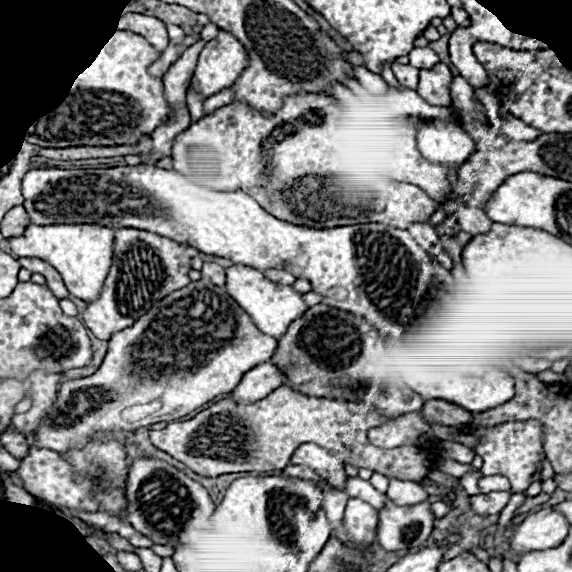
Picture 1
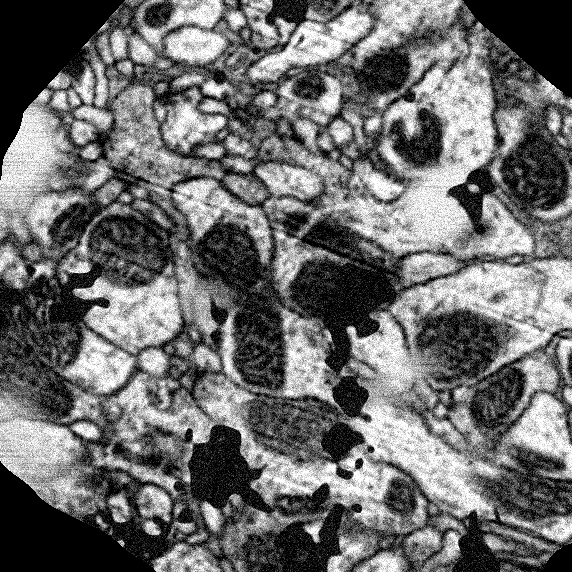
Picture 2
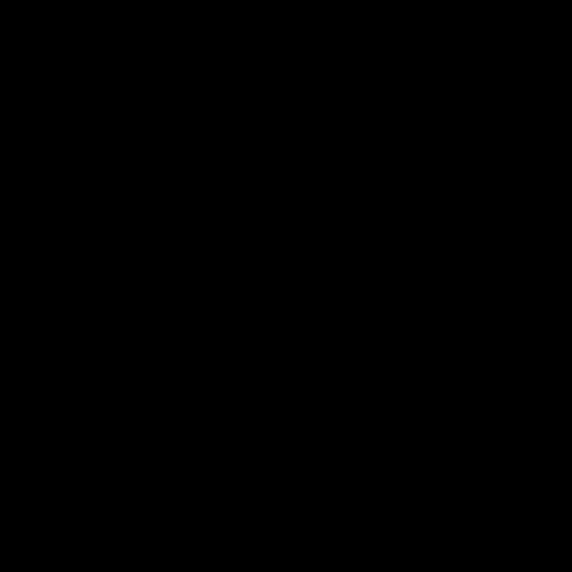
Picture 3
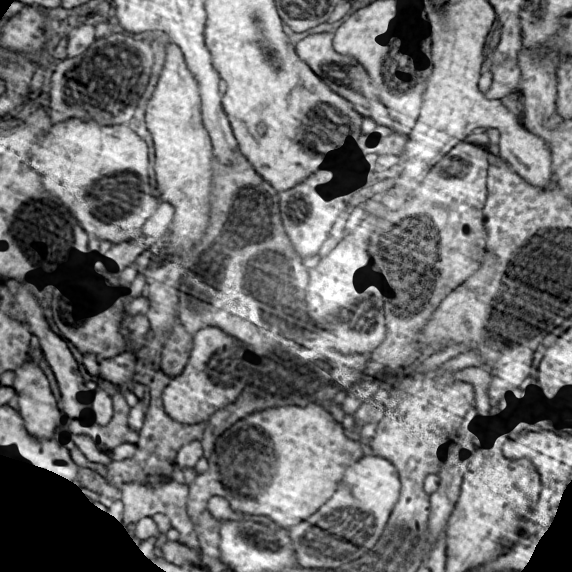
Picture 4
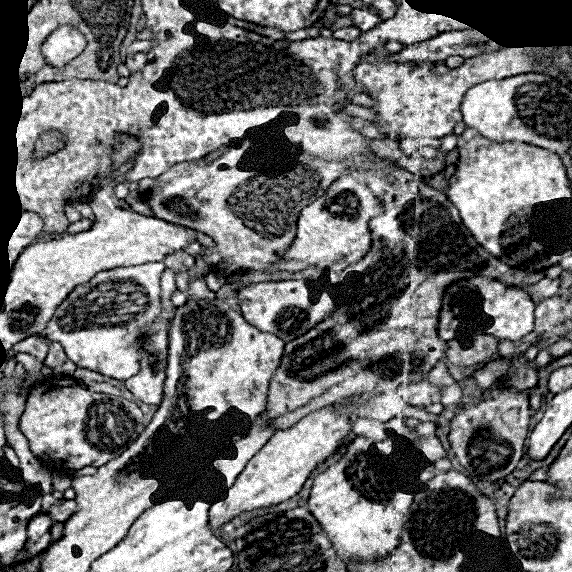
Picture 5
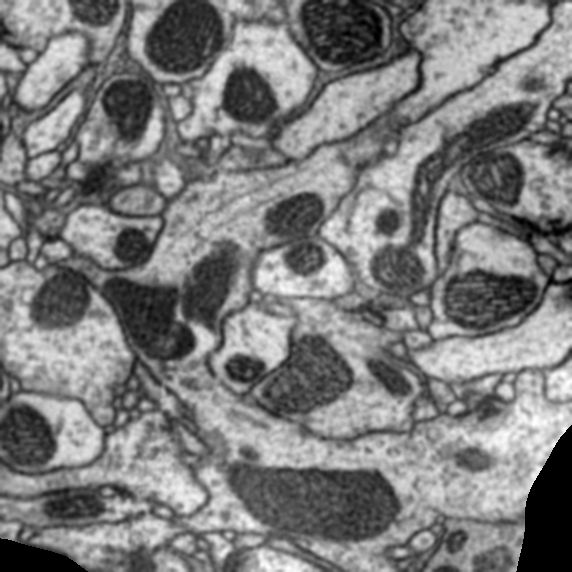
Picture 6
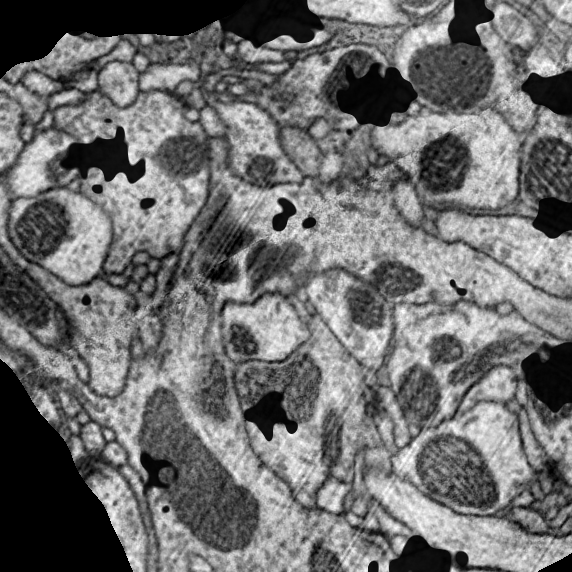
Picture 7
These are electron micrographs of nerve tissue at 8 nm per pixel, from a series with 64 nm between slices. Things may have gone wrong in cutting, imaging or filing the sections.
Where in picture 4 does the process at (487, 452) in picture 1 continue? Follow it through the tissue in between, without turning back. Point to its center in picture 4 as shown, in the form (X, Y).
(115, 432)

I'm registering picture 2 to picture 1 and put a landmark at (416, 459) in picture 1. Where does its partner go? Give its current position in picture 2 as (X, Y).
(284, 152)

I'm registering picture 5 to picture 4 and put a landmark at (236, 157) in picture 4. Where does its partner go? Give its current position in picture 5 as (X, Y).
(278, 398)

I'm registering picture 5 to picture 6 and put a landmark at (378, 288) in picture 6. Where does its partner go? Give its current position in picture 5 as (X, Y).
(216, 299)

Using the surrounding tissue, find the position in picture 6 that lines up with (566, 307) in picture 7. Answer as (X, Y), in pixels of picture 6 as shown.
(435, 108)

